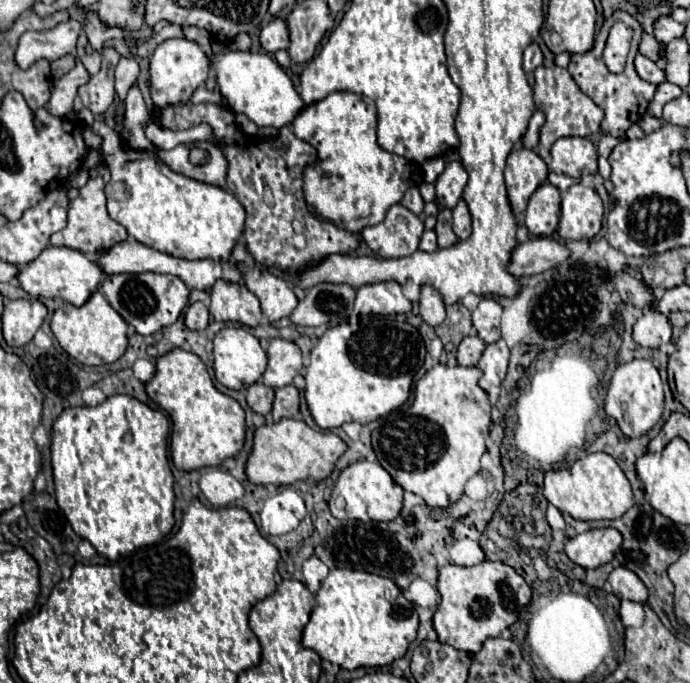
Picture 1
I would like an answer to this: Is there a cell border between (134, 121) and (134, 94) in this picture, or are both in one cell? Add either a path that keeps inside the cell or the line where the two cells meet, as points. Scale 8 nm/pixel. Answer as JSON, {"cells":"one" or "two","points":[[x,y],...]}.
{"cells":"one","points":[[137,112]]}

